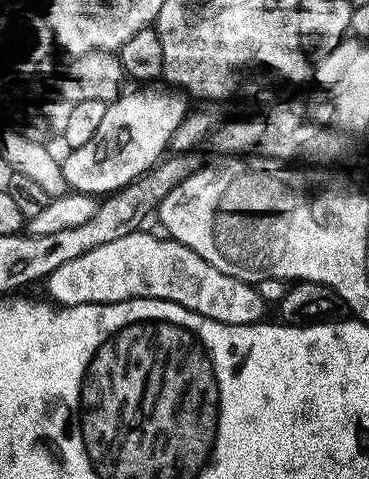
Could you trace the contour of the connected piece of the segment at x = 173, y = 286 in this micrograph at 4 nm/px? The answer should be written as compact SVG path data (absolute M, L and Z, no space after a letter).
M147 231L130 232L125 238L88 250L81 258L73 258L73 262L65 262L65 266L57 266L45 281L47 292L52 296L48 297L59 306L168 300L222 324L258 324L264 319L265 301L252 285L221 274L205 258L193 254L189 246Z

